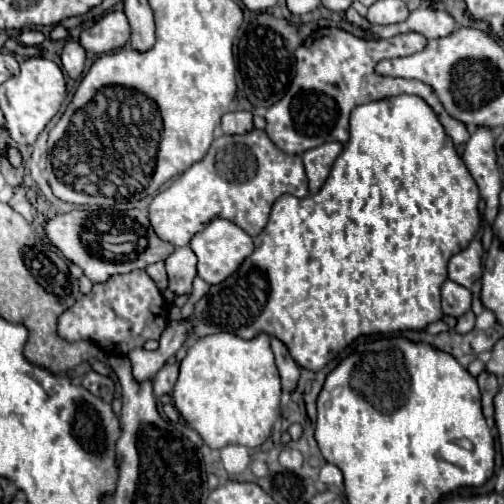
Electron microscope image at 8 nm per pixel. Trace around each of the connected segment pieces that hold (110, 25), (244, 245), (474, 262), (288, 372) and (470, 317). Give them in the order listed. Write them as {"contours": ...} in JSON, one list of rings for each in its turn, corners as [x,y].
{"contours":[[[[108,12],[102,20],[80,34],[80,44],[86,52],[108,54],[126,46],[130,40],[130,24],[124,12]]],[[[214,218],[202,232],[198,232],[192,242],[190,242],[192,252],[198,256],[198,276],[206,282],[206,284],[220,284],[222,280],[226,280],[232,272],[238,270],[238,266],[250,256],[250,252],[254,250],[252,246],[252,238],[238,228],[234,222],[224,220],[224,218]]],[[[474,238],[468,248],[450,258],[448,278],[464,288],[470,288],[482,276],[482,254],[482,244]]],[[[272,338],[272,352],[274,352],[274,356],[276,356],[276,368],[278,368],[278,372],[280,372],[282,390],[294,392],[296,386],[298,386],[300,368],[298,368],[296,362],[290,358],[286,346],[284,346],[278,338]]],[[[470,310],[470,312],[466,312],[464,316],[460,316],[458,318],[458,322],[456,322],[456,332],[458,334],[466,334],[466,332],[470,332],[472,328],[474,328],[474,320],[476,320],[476,316],[474,316],[474,312]]]]}

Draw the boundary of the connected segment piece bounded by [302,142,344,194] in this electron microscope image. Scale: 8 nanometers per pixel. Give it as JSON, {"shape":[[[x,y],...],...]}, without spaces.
{"shape":[[[326,142],[326,144],[306,150],[302,154],[304,168],[306,168],[306,174],[310,180],[310,194],[316,194],[322,188],[322,184],[326,182],[326,178],[330,174],[334,160],[342,154],[342,150],[344,150],[344,146],[340,142]]]}

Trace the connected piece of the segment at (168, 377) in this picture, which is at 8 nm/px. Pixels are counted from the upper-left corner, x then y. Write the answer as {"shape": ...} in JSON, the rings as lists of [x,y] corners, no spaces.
{"shape":[[[172,362],[164,364],[160,372],[154,376],[154,394],[160,398],[162,394],[172,392],[176,378],[178,378],[178,364],[172,364]]]}

